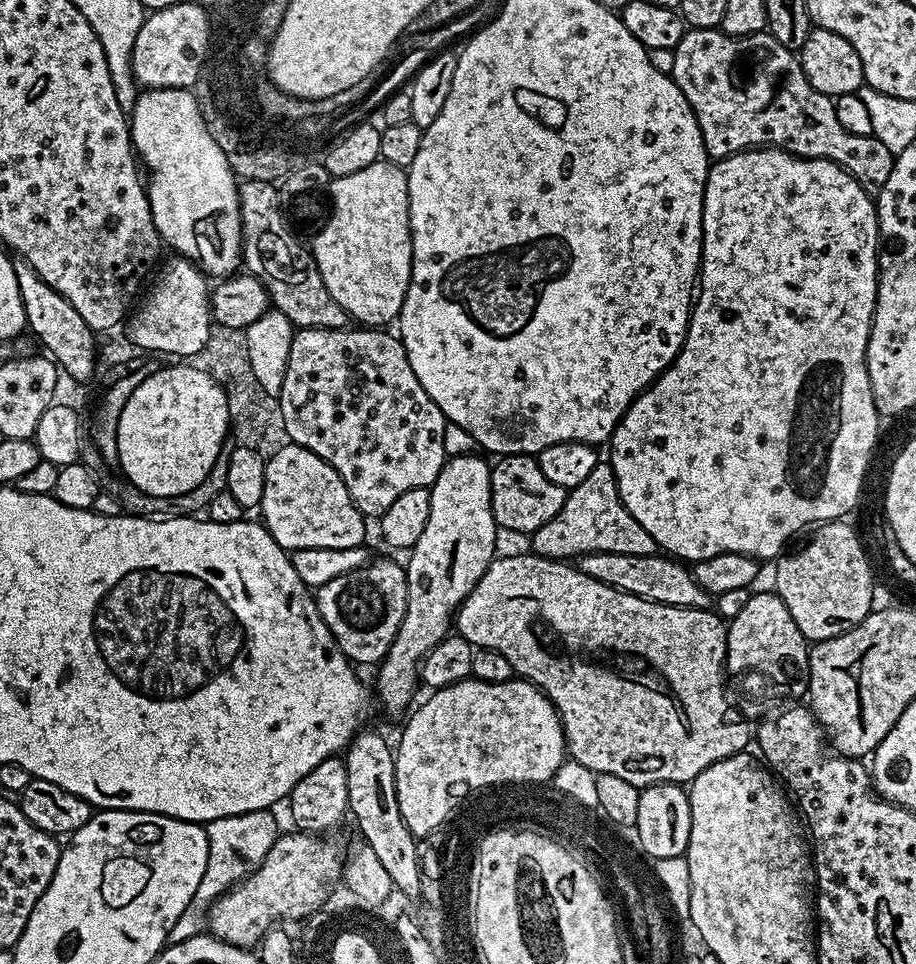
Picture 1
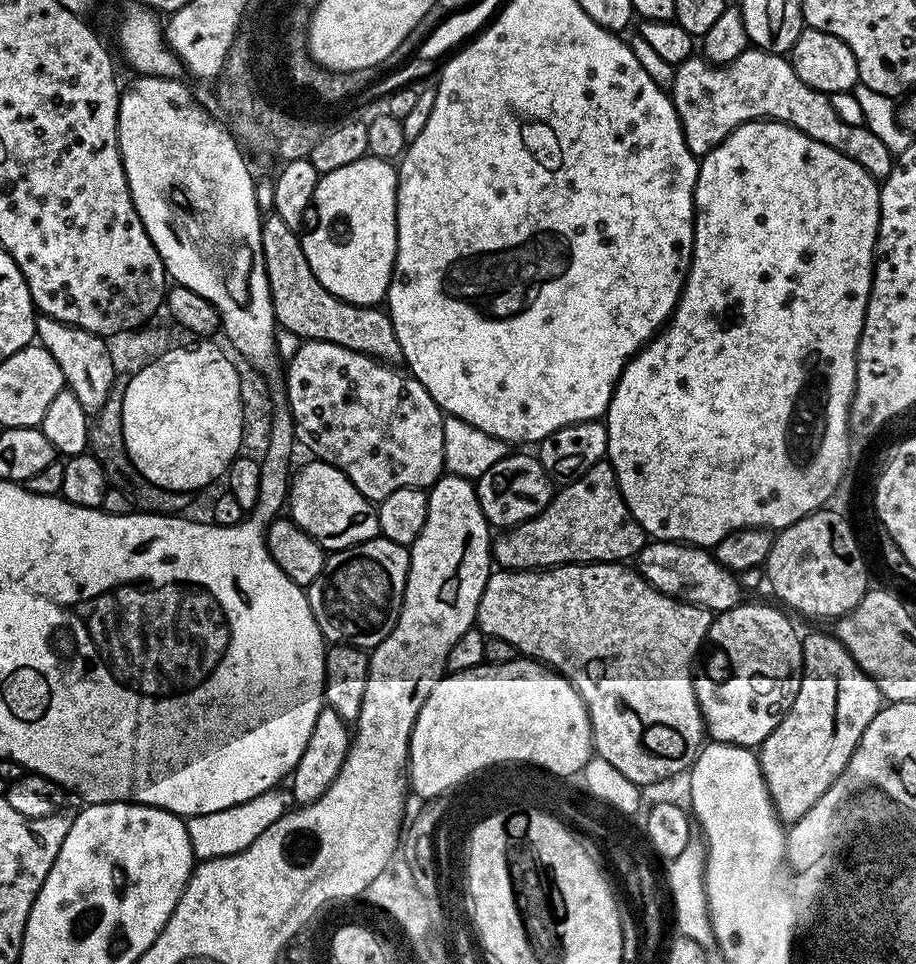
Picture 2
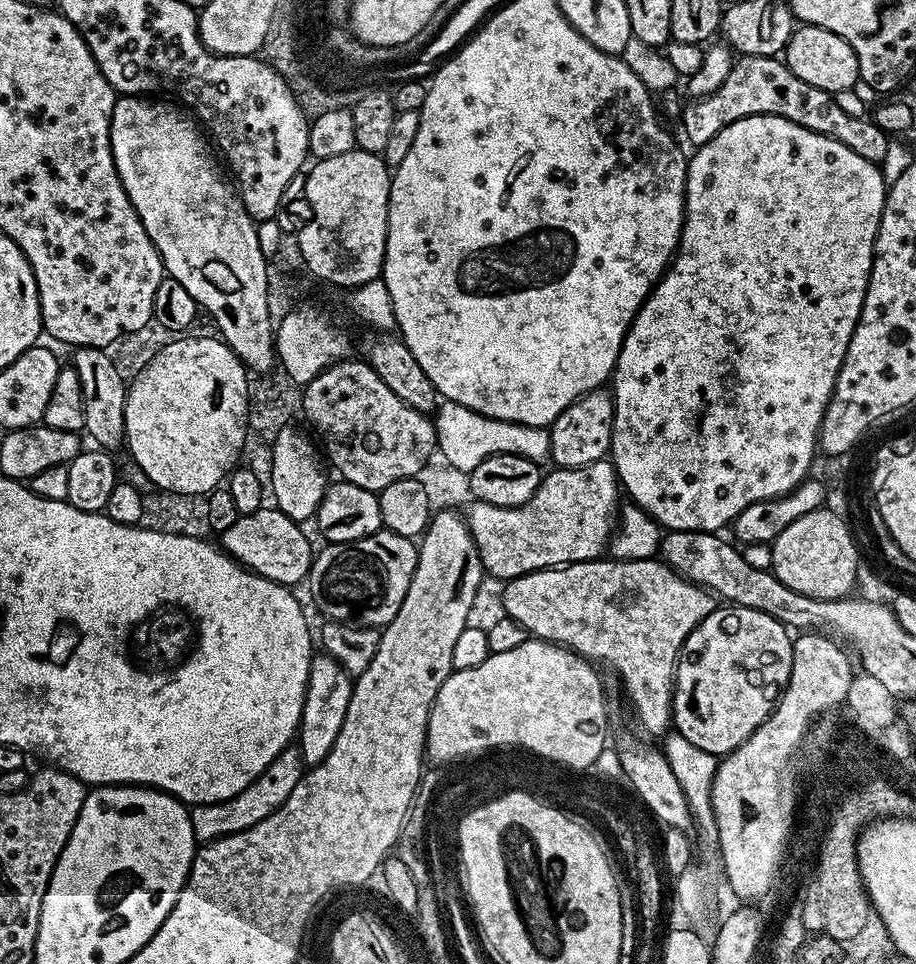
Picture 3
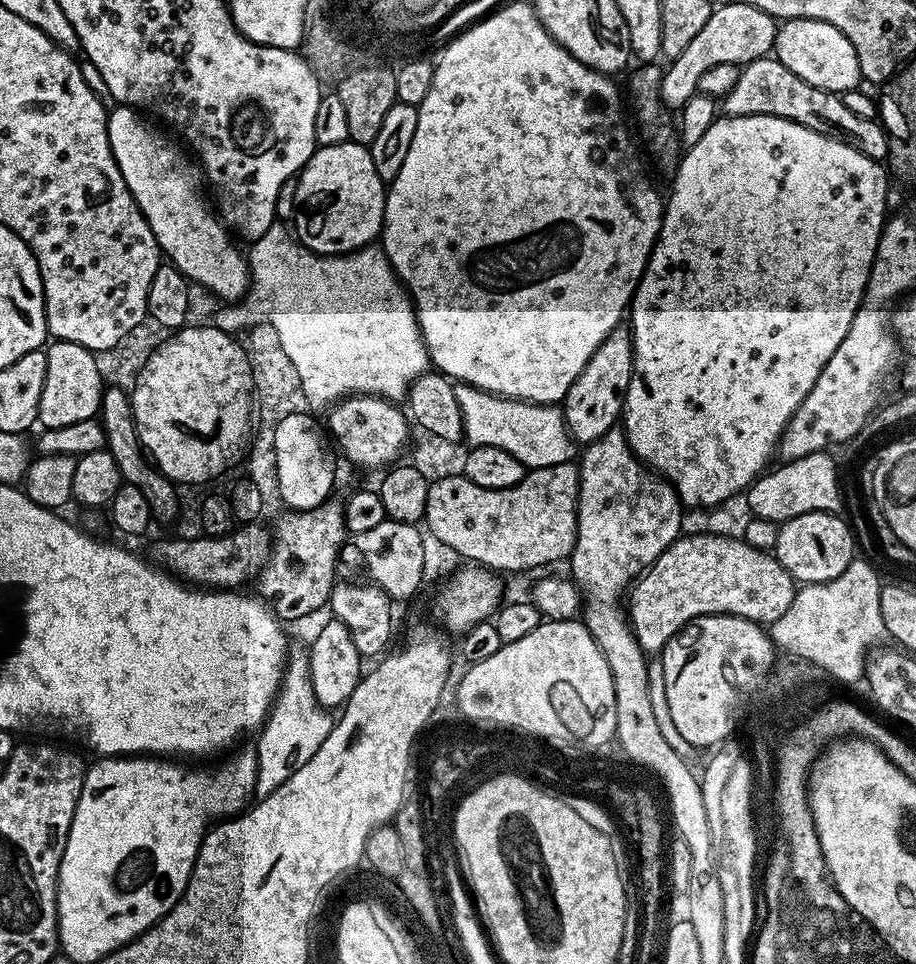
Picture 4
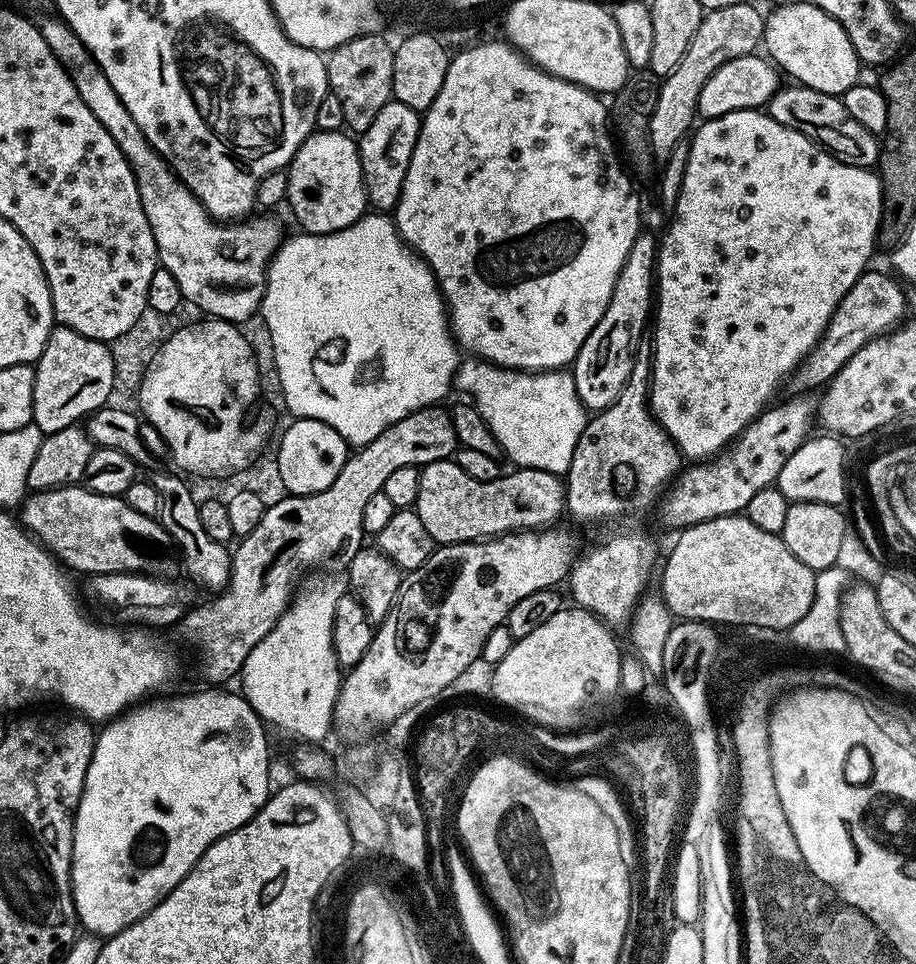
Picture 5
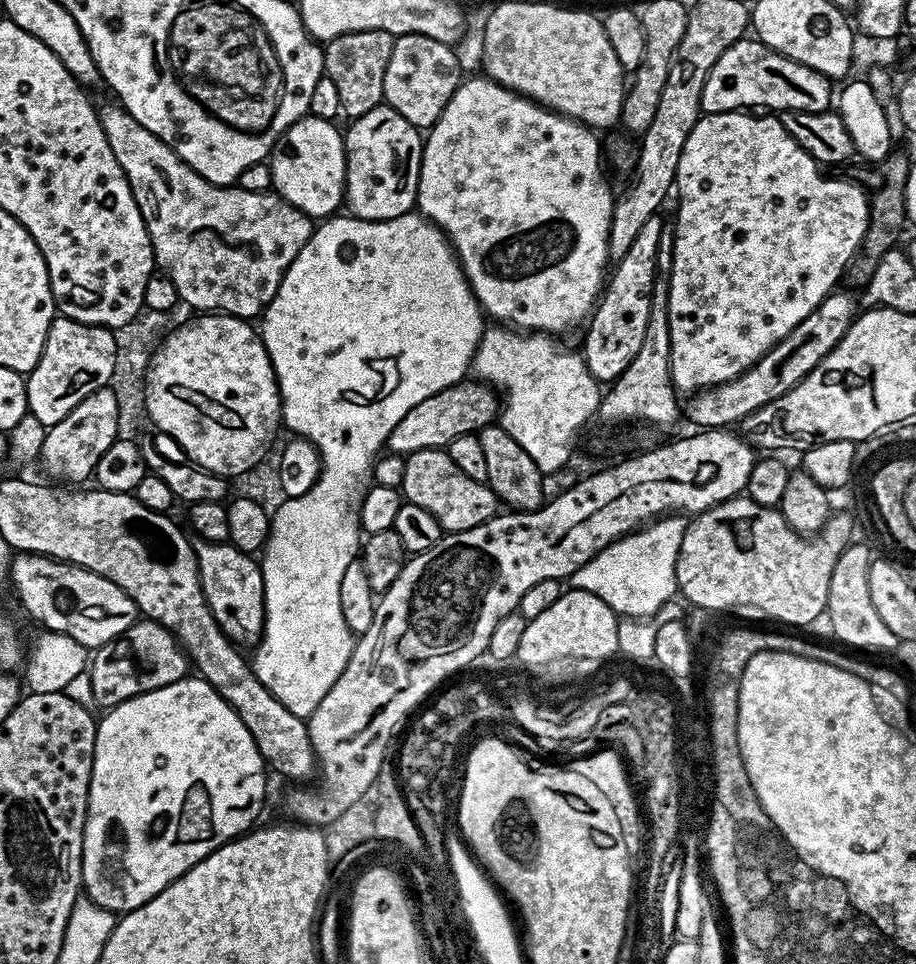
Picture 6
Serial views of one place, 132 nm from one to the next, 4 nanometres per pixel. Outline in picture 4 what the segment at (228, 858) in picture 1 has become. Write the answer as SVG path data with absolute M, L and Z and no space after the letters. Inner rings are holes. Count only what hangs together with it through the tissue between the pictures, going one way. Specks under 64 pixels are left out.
M293 651L284 665L284 680L280 683L280 693L272 703L263 728L258 733L260 741L254 744L256 754L256 791L257 797L269 796L290 778L318 751L318 746L326 742L334 720L329 709L320 707L318 698L314 698L314 686L310 682L307 651Z

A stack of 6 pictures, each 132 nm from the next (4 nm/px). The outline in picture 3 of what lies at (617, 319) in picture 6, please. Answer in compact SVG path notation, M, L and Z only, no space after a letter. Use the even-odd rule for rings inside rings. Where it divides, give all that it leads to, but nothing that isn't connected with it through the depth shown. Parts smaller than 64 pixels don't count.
M607 387L596 388L566 406L566 410L562 410L562 414L558 414L556 421L547 429L551 463L558 468L581 468L605 459L612 446L615 413L616 401Z

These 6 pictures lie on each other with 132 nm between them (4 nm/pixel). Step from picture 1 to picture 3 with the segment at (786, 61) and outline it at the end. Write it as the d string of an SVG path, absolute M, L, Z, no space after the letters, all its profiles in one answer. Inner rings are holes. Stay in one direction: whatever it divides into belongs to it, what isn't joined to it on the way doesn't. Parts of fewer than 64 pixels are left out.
M740 56L733 63L726 82L722 82L714 94L688 103L683 105L678 123L684 127L684 136L692 146L710 142L710 138L730 126L730 122L738 122L747 116L781 116L806 130L834 138L842 142L842 146L850 146L854 154L877 166L882 164L890 141L889 133L876 125L875 119L846 114L833 93L810 86L810 82L802 82L783 59L774 56Z

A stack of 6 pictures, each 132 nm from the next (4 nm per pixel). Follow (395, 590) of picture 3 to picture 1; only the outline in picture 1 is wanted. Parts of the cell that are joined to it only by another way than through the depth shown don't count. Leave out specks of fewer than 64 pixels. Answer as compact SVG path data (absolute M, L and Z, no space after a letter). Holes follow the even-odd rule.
M376 560L364 564L358 570L350 570L350 574L342 574L342 578L333 578L326 586L315 589L314 599L320 617L326 622L330 634L338 642L344 655L353 665L379 665L390 650L394 638L398 634L398 626L402 626L402 618L406 614L408 601L408 573L403 563L395 564L392 560Z

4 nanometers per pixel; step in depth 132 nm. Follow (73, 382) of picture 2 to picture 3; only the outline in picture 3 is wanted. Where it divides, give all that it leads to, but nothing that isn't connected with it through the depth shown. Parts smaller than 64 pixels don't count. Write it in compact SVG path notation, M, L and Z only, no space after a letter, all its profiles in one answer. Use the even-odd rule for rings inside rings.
M78 348L71 353L71 368L78 374L78 382L82 382L82 402L84 403L83 431L93 440L93 445L104 450L116 450L125 443L124 439L124 407L128 390L126 378L118 374L118 366L109 358L103 348Z

